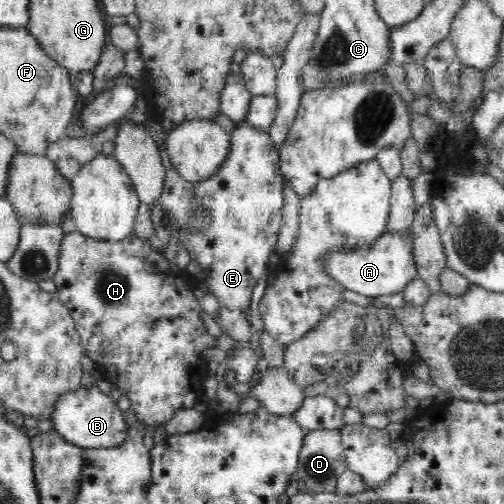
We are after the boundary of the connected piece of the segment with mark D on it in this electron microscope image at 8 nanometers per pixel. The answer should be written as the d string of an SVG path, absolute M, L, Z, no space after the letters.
M339 430L306 431L295 479L300 479L304 482L305 488L314 493L335 492L337 482L346 470L347 462L343 455Z

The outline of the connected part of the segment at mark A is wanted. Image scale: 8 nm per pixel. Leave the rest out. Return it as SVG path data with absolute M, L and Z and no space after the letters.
M408 229L394 234L385 232L366 248L330 251L321 258L321 266L343 288L369 297L396 294L403 291L413 278L418 277L417 266L414 264L413 238Z

